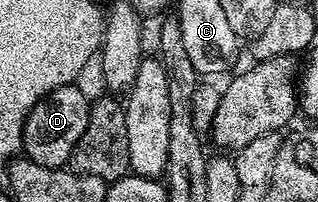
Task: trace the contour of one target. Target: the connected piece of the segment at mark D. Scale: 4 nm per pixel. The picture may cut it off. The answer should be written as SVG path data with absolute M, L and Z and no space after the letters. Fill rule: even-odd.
M75 84L58 86L31 109L23 125L22 153L45 168L66 167L77 140L81 140L81 132L85 132L85 124L89 124L91 102L77 87Z

